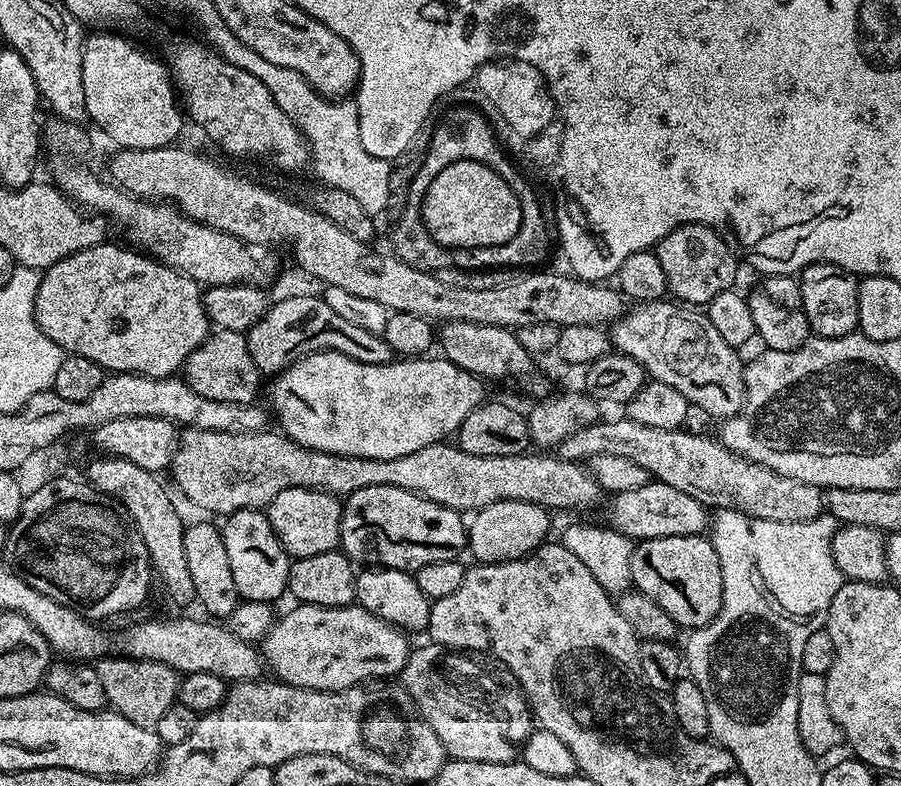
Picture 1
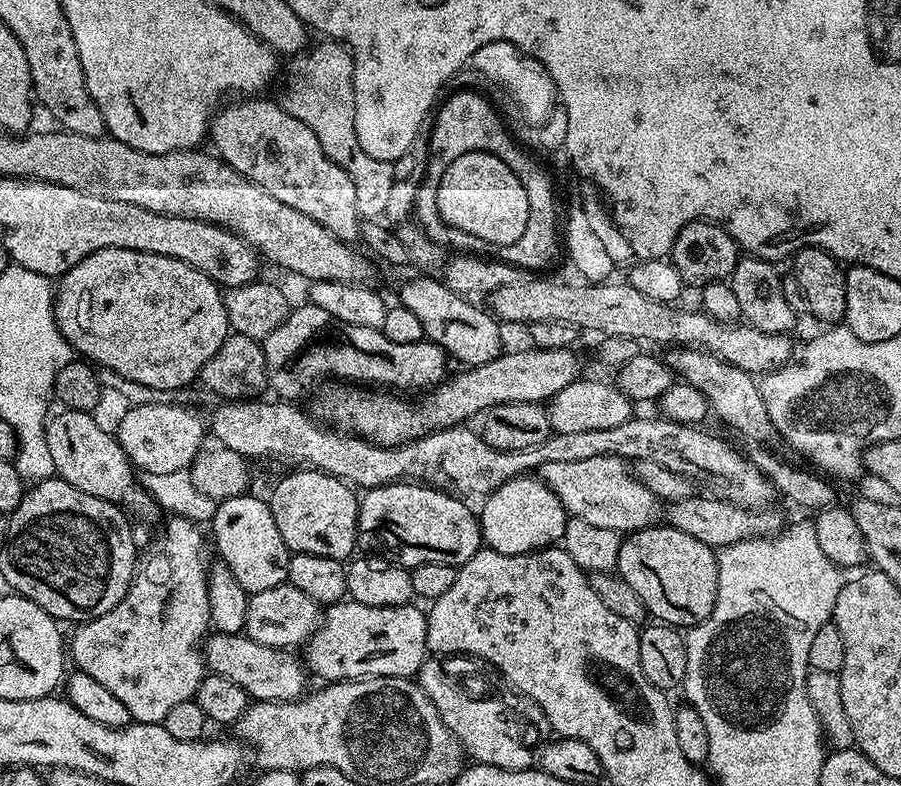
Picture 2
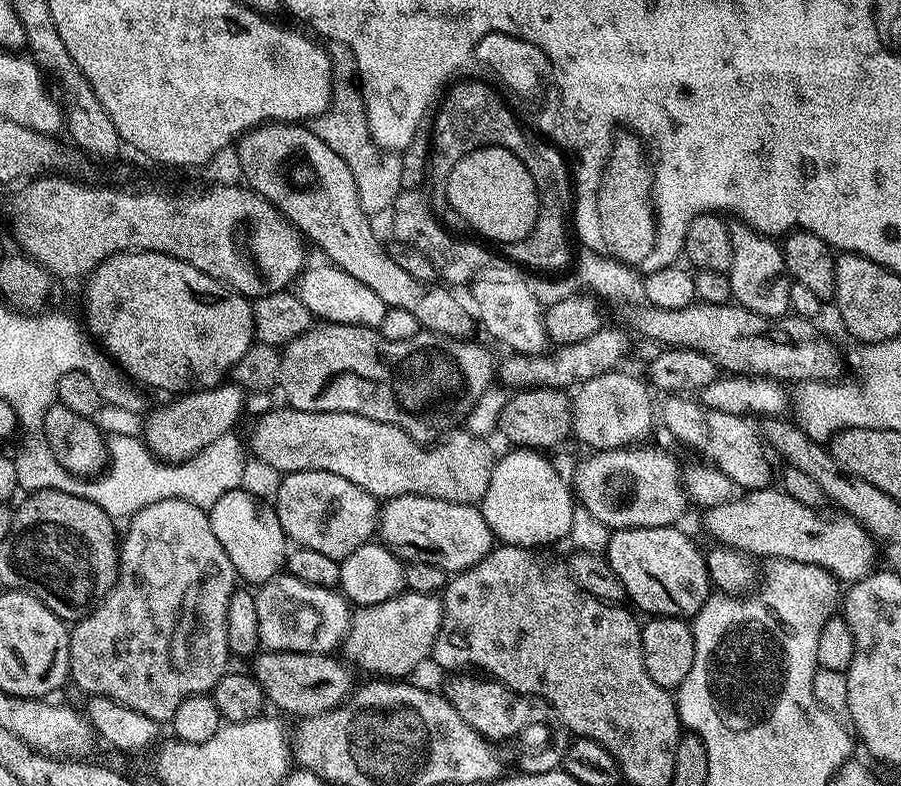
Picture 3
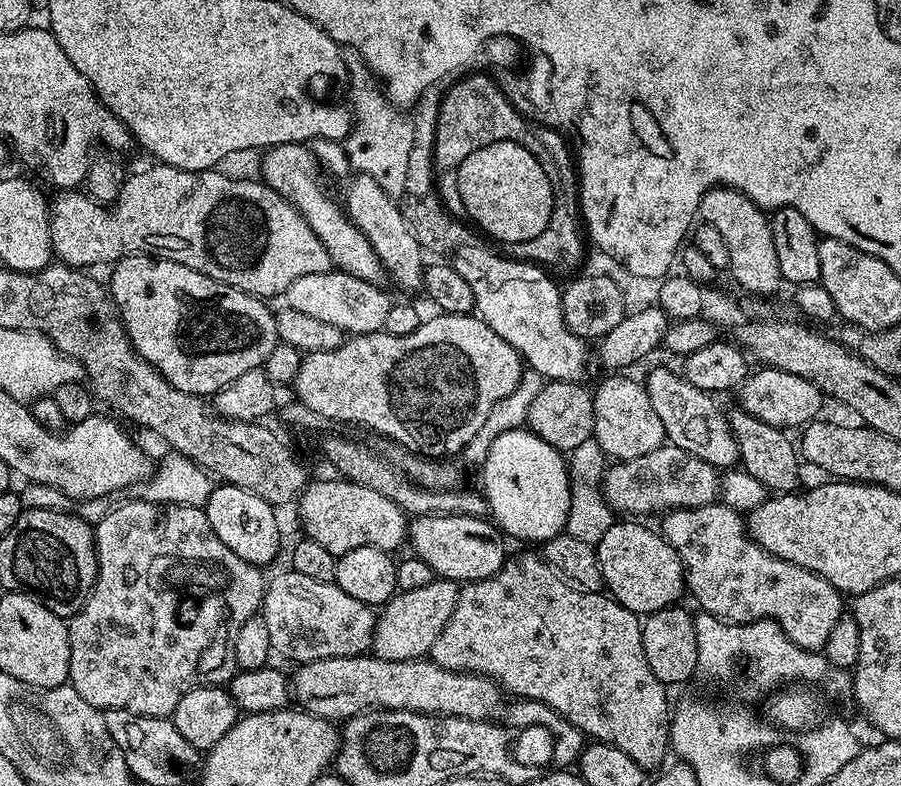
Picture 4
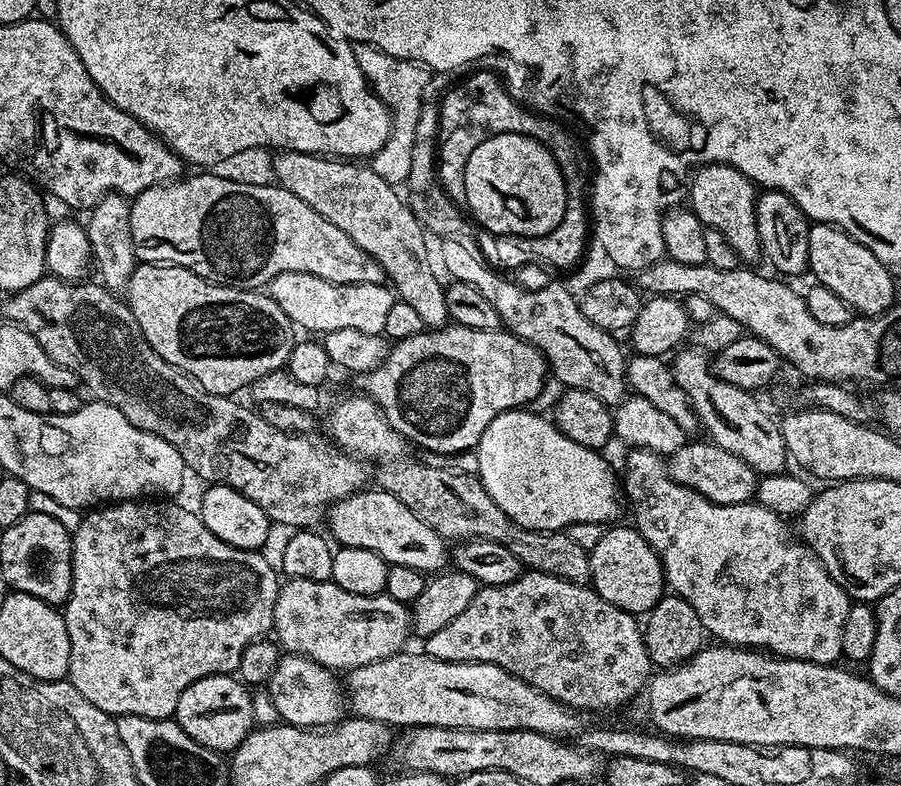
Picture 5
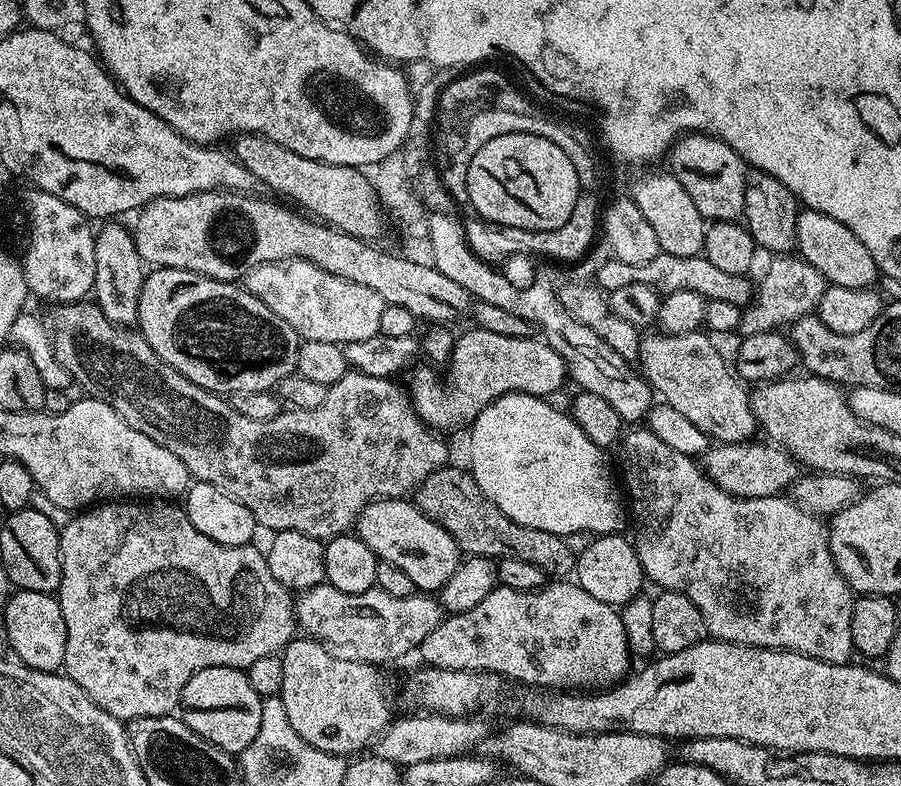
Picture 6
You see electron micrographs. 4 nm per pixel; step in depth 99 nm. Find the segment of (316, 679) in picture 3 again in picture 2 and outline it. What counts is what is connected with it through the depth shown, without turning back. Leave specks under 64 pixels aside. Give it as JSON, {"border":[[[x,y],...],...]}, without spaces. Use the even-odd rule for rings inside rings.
{"border":[[[216,632],[202,648],[204,659],[211,675],[230,678],[230,682],[242,686],[253,701],[298,700],[309,687],[309,673],[299,655],[283,648],[262,646],[246,634],[239,632]]]}

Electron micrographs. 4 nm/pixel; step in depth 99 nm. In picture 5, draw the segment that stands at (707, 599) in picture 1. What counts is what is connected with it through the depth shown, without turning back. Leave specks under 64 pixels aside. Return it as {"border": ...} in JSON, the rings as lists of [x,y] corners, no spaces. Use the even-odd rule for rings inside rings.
{"border":[[[620,526],[609,527],[602,542],[588,553],[590,586],[599,596],[606,598],[610,606],[618,606],[633,614],[647,614],[666,595],[664,567],[658,554],[635,527],[616,527]]]}

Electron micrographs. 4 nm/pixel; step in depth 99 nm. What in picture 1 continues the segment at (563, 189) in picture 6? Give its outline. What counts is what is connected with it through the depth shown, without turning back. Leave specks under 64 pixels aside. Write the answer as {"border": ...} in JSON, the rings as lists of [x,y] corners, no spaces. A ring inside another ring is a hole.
{"border":[[[463,160],[454,162],[454,166],[446,166],[446,170],[442,170],[438,178],[430,182],[430,188],[426,190],[426,196],[421,201],[420,219],[429,232],[433,245],[440,247],[441,244],[445,250],[498,246],[510,242],[510,238],[518,234],[518,226],[522,222],[522,206],[516,197],[516,189],[506,186],[506,182],[502,182],[502,178],[494,174],[490,166],[482,162]]]}

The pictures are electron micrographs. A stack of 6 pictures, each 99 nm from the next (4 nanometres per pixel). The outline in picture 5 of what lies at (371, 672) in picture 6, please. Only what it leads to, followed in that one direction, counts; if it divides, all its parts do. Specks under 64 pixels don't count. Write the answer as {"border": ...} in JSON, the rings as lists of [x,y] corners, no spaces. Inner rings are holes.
{"border":[[[284,654],[278,666],[274,666],[274,674],[270,674],[266,691],[283,723],[299,728],[326,728],[337,723],[346,712],[346,692],[336,676],[333,669],[310,658]]]}

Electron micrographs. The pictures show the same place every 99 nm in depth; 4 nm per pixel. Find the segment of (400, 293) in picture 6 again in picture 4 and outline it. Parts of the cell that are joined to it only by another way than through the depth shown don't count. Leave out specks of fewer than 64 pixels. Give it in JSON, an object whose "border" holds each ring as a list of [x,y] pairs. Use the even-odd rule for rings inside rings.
{"border":[[[159,162],[153,163],[153,165],[153,168],[144,168],[141,172],[134,173],[133,176],[131,173],[125,179],[120,191],[120,197],[111,206],[96,203],[91,196],[80,190],[61,191],[58,195],[60,197],[56,201],[53,199],[50,204],[52,251],[55,259],[59,263],[67,264],[69,268],[88,270],[91,269],[91,264],[109,263],[108,265],[111,265],[125,254],[151,254],[157,258],[173,260],[182,266],[190,266],[190,270],[198,270],[198,274],[206,274],[218,282],[229,284],[238,290],[261,298],[276,296],[279,292],[280,295],[287,293],[290,285],[298,278],[306,278],[306,274],[322,274],[323,272],[333,271],[332,258],[326,250],[326,246],[318,238],[318,234],[310,228],[310,222],[306,222],[306,218],[302,213],[290,202],[286,202],[286,198],[282,198],[282,194],[278,194],[270,185],[261,182],[259,179],[235,181],[232,178],[226,178],[225,175],[215,170],[191,172],[190,170],[182,170],[181,168],[175,168],[169,164],[161,164]]]}

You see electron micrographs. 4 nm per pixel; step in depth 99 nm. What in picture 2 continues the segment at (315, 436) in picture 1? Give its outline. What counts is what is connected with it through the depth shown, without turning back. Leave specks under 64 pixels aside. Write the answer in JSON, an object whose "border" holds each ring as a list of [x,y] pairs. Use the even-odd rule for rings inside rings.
{"border":[[[528,346],[525,352],[507,352],[485,364],[460,370],[464,372],[457,376],[449,375],[425,395],[429,396],[421,404],[399,400],[396,397],[399,395],[388,390],[365,390],[360,386],[332,388],[320,400],[323,419],[353,436],[362,436],[373,444],[392,448],[395,444],[407,444],[409,440],[417,440],[441,428],[463,425],[471,416],[479,417],[488,408],[499,404],[547,402],[562,390],[562,386],[570,386],[570,382],[581,379],[580,360],[572,348],[546,350]]]}

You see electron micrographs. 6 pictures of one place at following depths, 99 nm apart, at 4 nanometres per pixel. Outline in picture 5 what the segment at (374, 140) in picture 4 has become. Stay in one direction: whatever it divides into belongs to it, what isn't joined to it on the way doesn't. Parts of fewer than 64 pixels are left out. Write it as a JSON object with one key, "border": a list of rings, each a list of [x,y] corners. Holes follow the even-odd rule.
{"border":[[[353,43],[352,53],[358,62],[358,70],[362,70],[366,82],[376,96],[382,98],[382,102],[392,113],[392,129],[388,135],[388,141],[372,155],[370,167],[374,173],[393,186],[403,185],[410,174],[410,157],[414,151],[414,130],[418,130],[422,90],[428,81],[429,69],[412,60],[394,58],[390,54],[378,50],[378,46],[369,44]]]}

